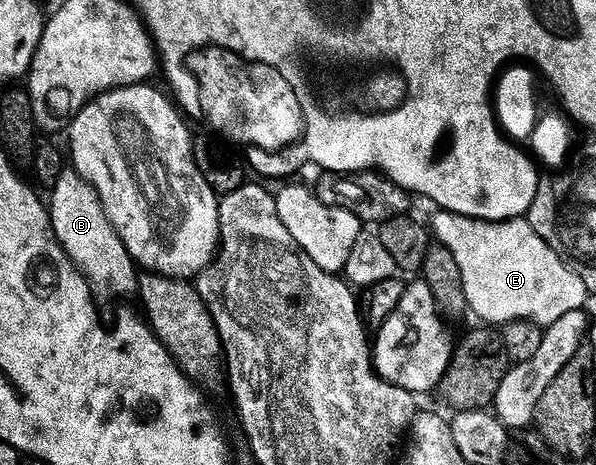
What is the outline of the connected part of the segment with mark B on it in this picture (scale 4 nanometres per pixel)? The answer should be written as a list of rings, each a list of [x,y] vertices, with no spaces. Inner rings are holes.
[[[65,169],[55,186],[50,188],[49,195],[51,228],[63,251],[75,262],[75,268],[87,278],[88,283],[100,296],[134,296],[139,289],[140,272],[129,257],[125,245],[117,237],[109,217],[105,217],[103,206],[91,184],[74,169]]]

